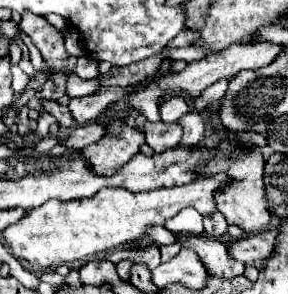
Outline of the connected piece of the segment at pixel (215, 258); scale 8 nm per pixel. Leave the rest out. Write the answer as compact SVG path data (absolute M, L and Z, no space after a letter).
M175 232L175 238L185 246L191 248L193 252L199 254L203 264L207 266L209 272L213 272L219 278L233 278L243 274L245 264L231 260L231 254L227 252L227 244L219 238L213 236L179 236Z

